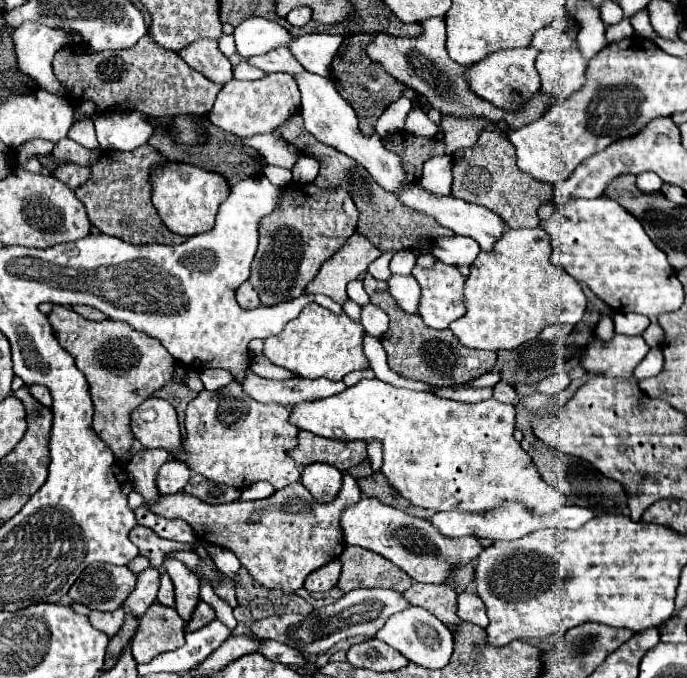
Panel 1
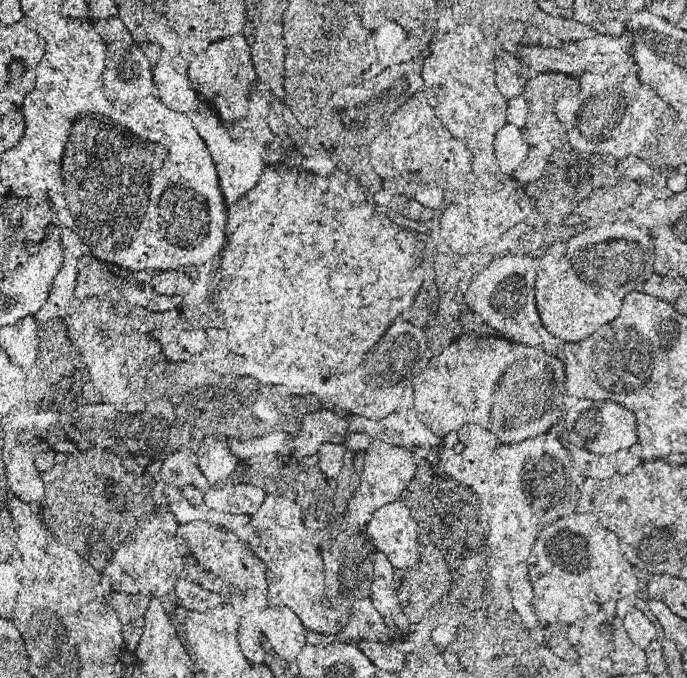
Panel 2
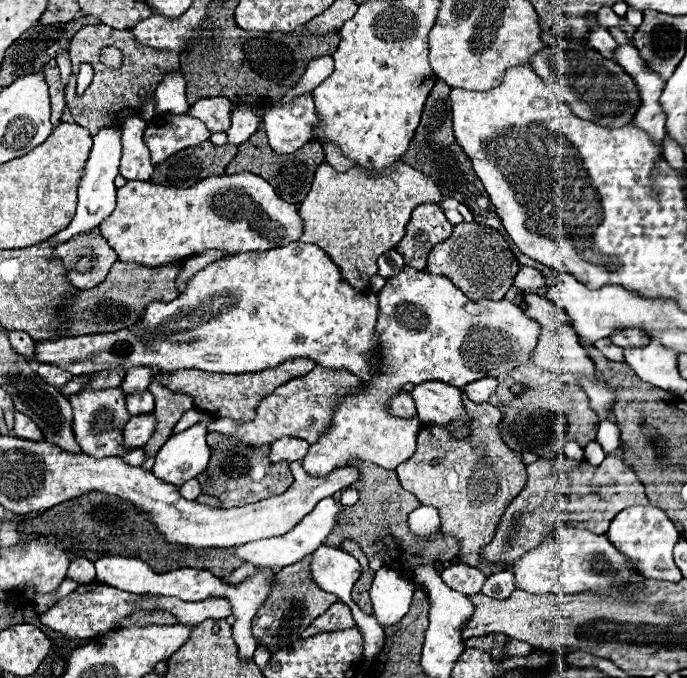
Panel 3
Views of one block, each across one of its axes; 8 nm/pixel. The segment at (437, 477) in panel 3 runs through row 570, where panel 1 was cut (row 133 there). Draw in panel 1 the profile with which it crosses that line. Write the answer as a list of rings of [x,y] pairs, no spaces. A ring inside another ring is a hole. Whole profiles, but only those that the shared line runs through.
[[[484,130],[472,148],[454,152],[452,196],[484,206],[496,212],[510,228],[536,228],[540,224],[538,208],[552,202],[554,186],[538,182],[516,166],[514,146],[496,130]]]

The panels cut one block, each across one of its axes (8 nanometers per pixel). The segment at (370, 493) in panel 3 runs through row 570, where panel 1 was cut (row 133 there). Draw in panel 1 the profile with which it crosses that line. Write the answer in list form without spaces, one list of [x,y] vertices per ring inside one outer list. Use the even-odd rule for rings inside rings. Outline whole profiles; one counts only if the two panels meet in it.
[[[408,132],[396,134],[392,142],[386,142],[384,146],[402,158],[406,180],[412,184],[420,180],[422,164],[428,158],[444,154],[444,142],[440,138],[422,138],[422,136],[414,136]]]

